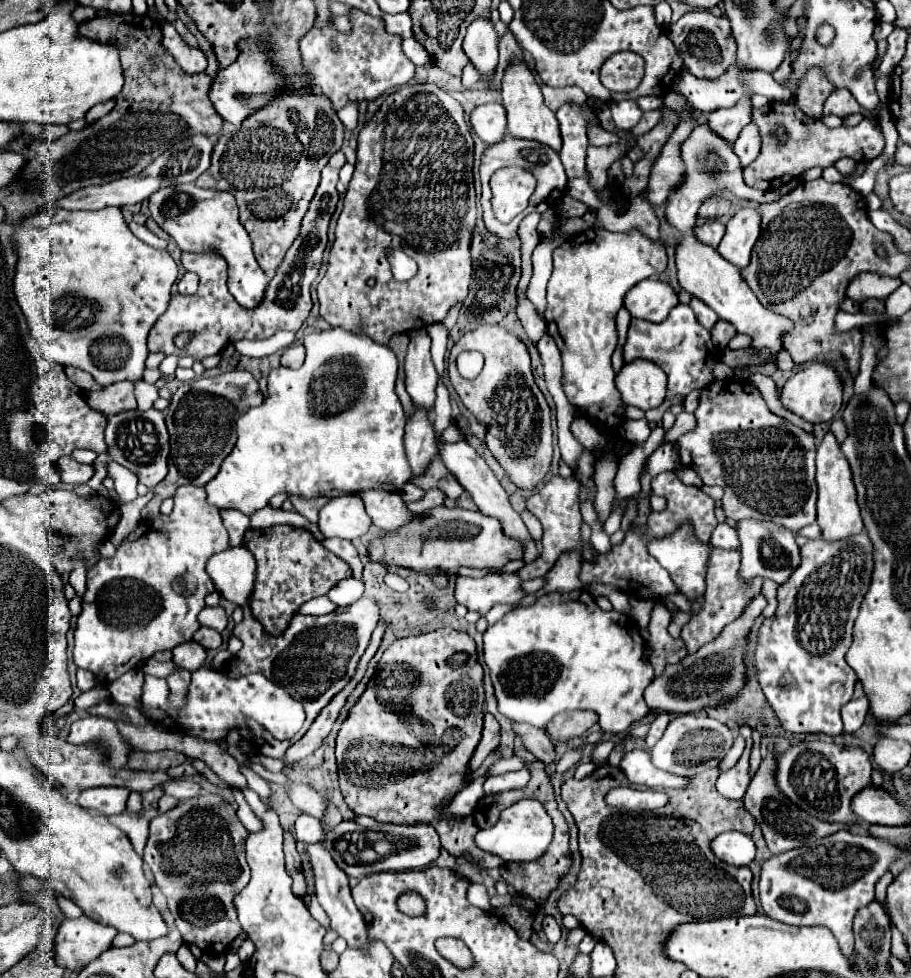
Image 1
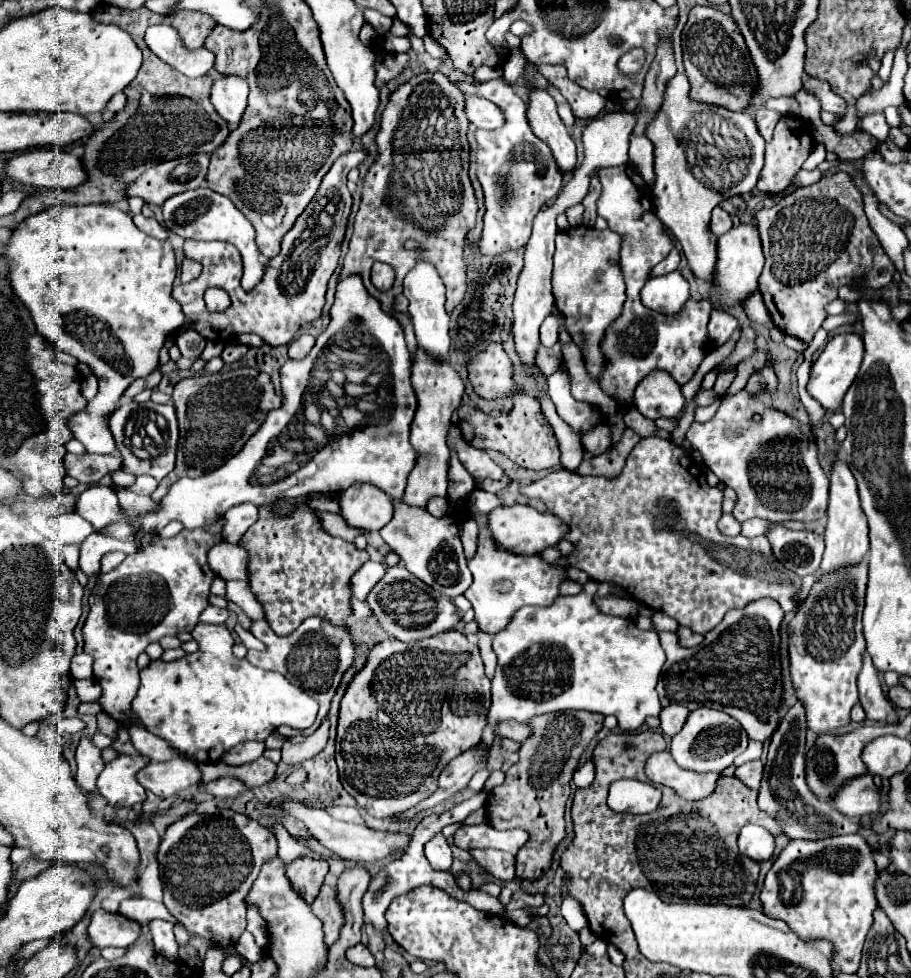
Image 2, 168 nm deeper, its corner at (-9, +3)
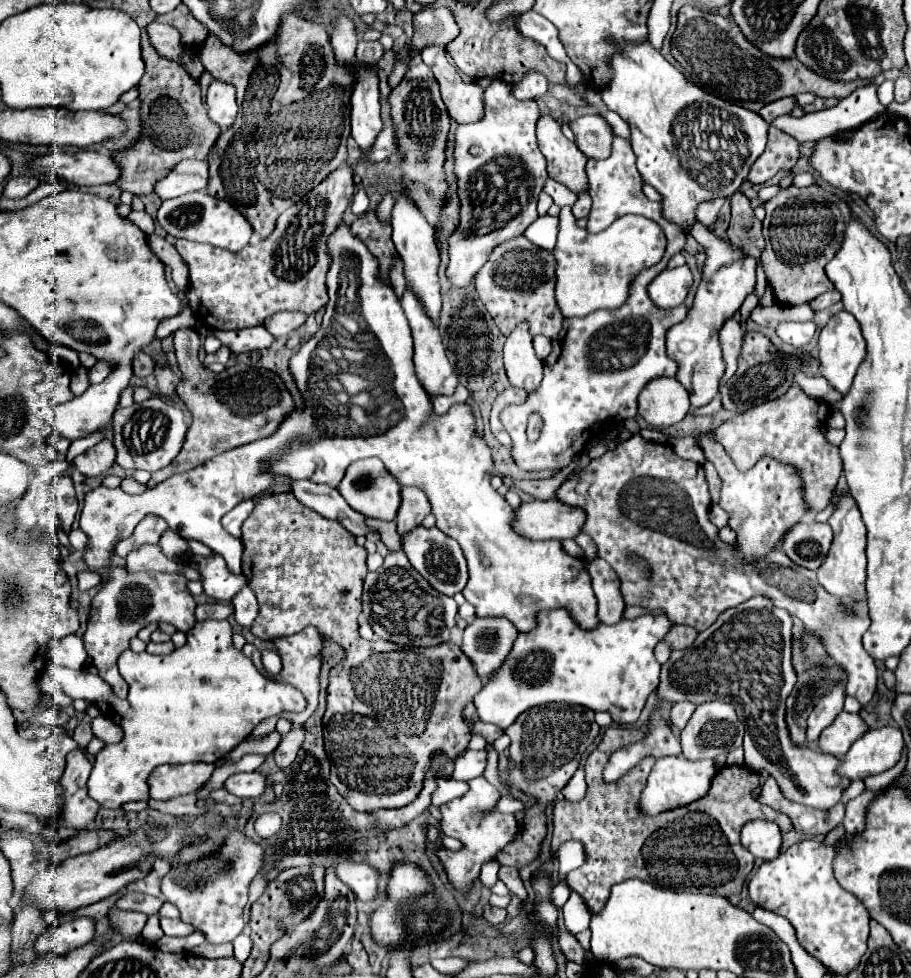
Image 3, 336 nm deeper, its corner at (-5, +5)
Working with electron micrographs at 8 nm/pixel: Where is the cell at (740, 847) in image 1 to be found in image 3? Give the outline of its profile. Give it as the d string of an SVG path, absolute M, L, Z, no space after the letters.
M766 820L746 822L742 828L740 840L742 840L742 846L752 852L752 856L762 860L774 860L782 844L780 828Z

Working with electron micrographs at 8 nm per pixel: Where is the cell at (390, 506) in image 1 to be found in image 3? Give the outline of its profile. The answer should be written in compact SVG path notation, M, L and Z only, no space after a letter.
M422 524L410 530L408 534L402 534L402 550L408 556L410 564L418 574L422 574L432 588L446 596L454 596L456 592L462 592L468 582L468 568L464 554L460 550L460 544L456 544L454 538L446 536L438 526L424 528Z

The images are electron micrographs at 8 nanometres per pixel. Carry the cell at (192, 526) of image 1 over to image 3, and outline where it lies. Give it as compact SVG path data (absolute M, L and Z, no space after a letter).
M112 566L110 578L102 590L92 598L92 610L88 614L88 628L84 632L84 646L90 666L112 686L118 698L128 696L128 684L118 672L118 656L130 648L130 640L148 624L168 622L182 632L188 632L194 620L196 602L188 592L188 580L180 572L128 572L126 566Z

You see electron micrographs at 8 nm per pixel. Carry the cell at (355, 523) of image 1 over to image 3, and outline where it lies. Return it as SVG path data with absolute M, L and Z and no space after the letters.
M366 458L366 460L354 462L346 470L338 490L344 496L344 500L350 504L350 508L364 514L366 518L378 518L378 520L384 520L384 522L390 522L390 520L396 518L396 512L398 512L398 506L400 506L400 484L384 468L384 464L376 458Z

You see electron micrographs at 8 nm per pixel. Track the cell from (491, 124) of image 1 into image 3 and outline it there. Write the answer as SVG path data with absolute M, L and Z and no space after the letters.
M426 46L422 48L420 56L422 62L434 72L452 120L458 124L482 120L484 90L476 82L466 82L460 74L456 74L456 68L446 58L446 50L442 46Z

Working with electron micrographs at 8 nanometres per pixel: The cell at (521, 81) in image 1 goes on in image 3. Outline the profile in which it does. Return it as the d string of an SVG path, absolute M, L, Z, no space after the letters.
M540 116L536 122L536 134L538 146L548 160L550 178L562 182L576 194L588 190L584 172L586 160L580 156L576 144L562 134L560 124L552 116Z

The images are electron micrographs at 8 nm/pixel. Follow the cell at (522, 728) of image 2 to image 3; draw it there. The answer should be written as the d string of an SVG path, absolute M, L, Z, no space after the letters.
M484 722L472 724L472 732L480 732L486 738L486 742L494 742L504 734L504 730L500 730L496 724L484 724Z

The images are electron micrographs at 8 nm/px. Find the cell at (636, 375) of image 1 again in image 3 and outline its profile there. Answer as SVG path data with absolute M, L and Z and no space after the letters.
M654 378L638 396L638 414L654 428L680 422L688 410L688 392L676 378Z

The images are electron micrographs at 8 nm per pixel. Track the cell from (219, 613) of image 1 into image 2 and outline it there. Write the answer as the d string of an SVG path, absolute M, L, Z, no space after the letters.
M208 606L200 614L200 622L208 622L208 624L224 624L226 618L228 618L228 610L226 608L216 608L216 606Z

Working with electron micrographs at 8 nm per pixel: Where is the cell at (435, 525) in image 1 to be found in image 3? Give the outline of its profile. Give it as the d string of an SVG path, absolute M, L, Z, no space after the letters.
M558 500L522 502L512 512L512 528L530 540L574 538L584 524L580 508L564 506Z

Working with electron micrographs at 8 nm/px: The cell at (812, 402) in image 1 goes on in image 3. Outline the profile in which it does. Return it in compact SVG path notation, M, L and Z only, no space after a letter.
M838 312L830 318L830 322L822 328L820 332L820 354L818 354L818 362L820 362L820 374L830 382L832 388L836 388L840 394L848 392L852 378L856 374L856 368L860 366L860 360L864 358L866 352L866 342L862 338L860 326L856 322L856 318L848 312Z

